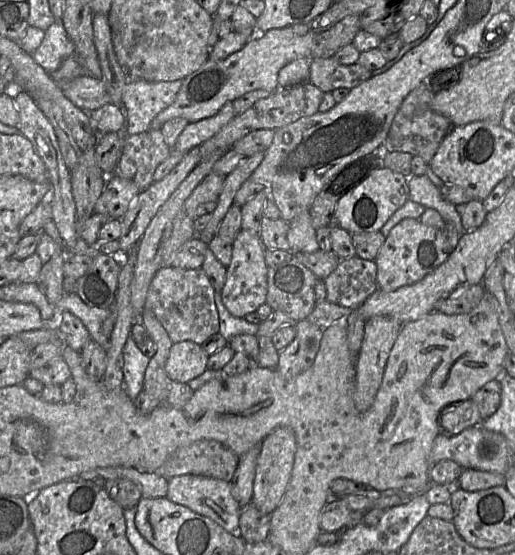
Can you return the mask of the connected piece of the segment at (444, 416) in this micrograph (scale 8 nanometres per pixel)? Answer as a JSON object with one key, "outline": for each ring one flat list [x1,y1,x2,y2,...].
{"outline":[[472,398,445,407,438,418,439,434,447,437,455,436,466,428,479,425,482,425,482,419]]}

